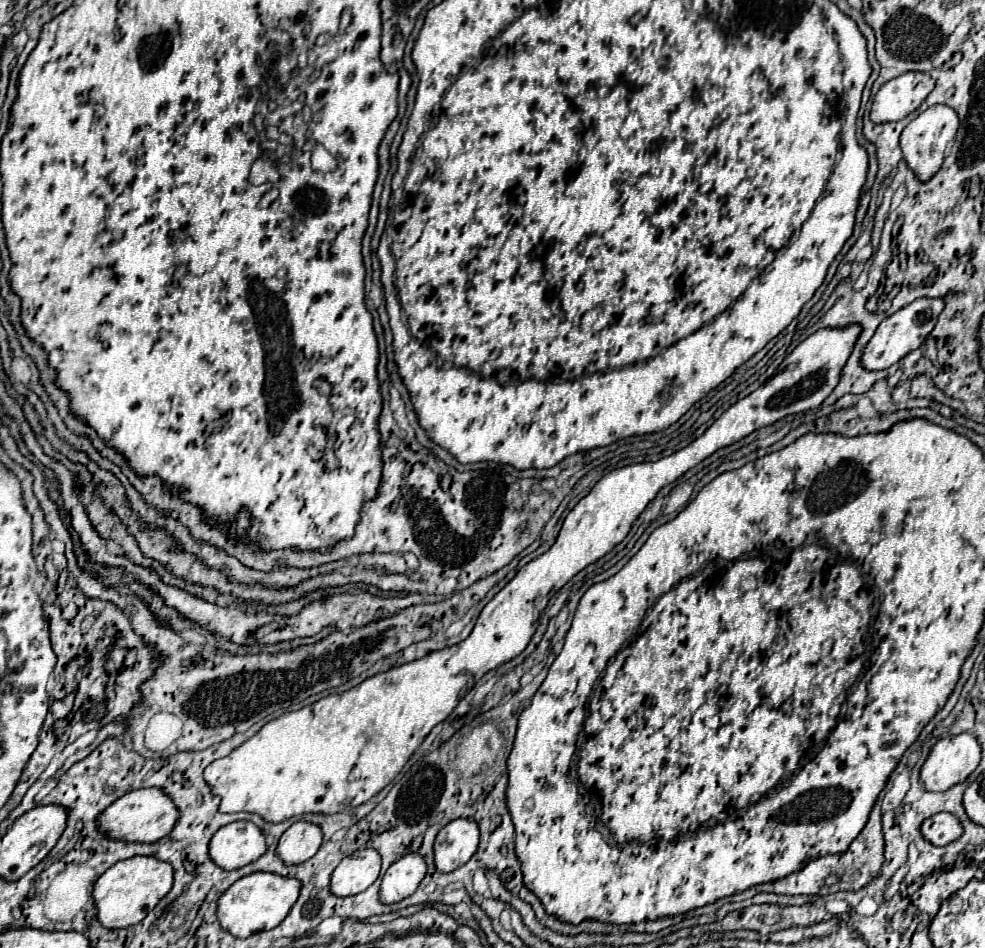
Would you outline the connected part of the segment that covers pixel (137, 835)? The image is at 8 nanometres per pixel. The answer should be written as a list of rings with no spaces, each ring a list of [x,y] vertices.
[[[138,788],[116,802],[112,802],[100,816],[98,816],[98,830],[112,838],[112,840],[124,840],[124,842],[158,842],[160,838],[168,836],[178,820],[178,810],[174,802],[158,788]]]

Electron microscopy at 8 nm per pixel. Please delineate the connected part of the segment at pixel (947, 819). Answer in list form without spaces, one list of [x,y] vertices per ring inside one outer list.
[[[940,812],[922,822],[922,834],[928,842],[936,846],[946,846],[962,836],[962,826],[954,814]]]

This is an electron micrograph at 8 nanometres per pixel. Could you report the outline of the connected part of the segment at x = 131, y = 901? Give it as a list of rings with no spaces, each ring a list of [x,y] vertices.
[[[134,856],[134,858],[128,858],[128,860],[122,860],[122,862],[116,862],[112,868],[108,868],[96,882],[94,882],[94,904],[96,904],[96,918],[100,920],[100,924],[104,928],[128,928],[128,926],[134,926],[138,924],[140,920],[146,918],[146,914],[170,892],[172,888],[172,878],[174,870],[168,862],[162,862],[162,860],[156,860],[154,856]]]

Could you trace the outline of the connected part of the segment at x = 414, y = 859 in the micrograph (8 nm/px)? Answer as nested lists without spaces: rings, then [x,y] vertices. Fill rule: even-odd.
[[[406,854],[396,860],[384,874],[380,884],[380,900],[384,904],[396,904],[416,892],[418,884],[426,876],[426,862],[420,854]]]

